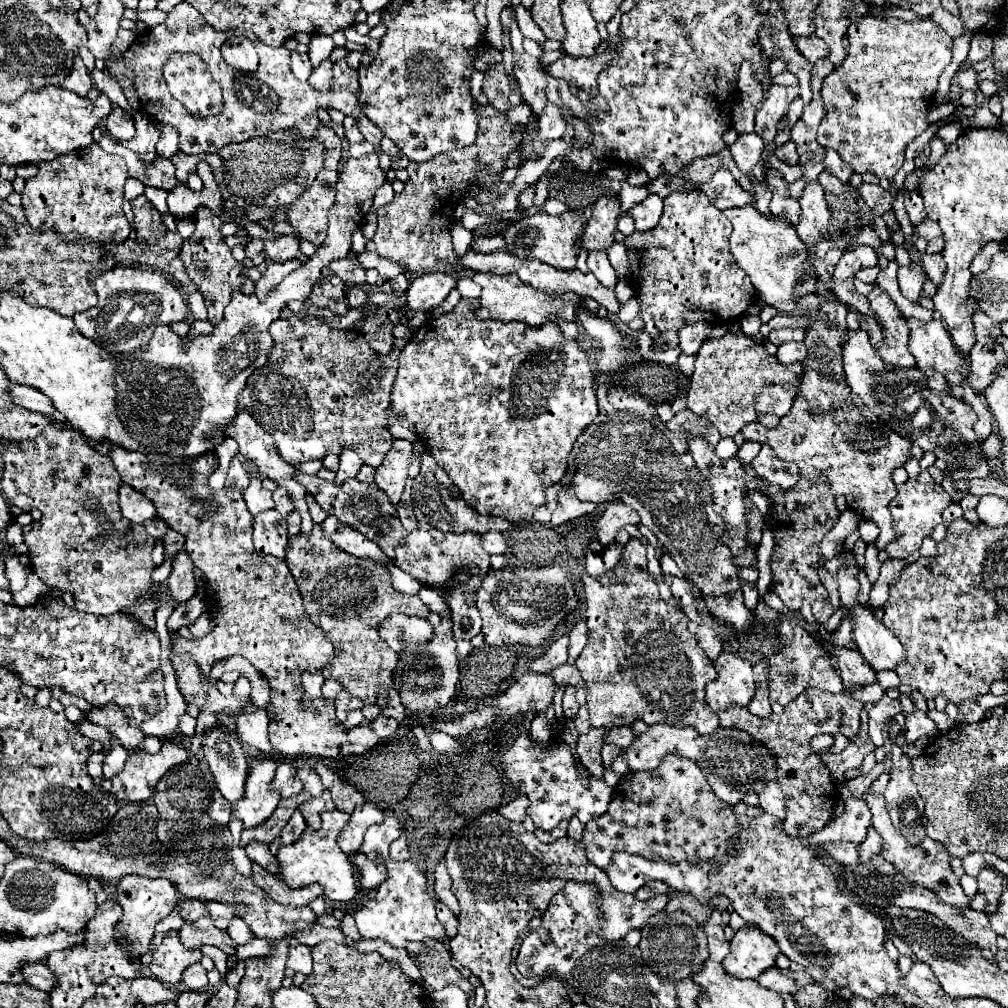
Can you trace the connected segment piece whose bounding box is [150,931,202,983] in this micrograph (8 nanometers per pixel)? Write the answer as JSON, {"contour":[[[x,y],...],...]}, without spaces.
{"contour":[[[170,931],[166,935],[166,939],[162,941],[162,945],[154,951],[150,971],[162,983],[178,983],[180,977],[182,977],[182,971],[188,965],[198,963],[200,957],[202,957],[202,953],[198,949],[186,949],[180,943],[178,933]]]}

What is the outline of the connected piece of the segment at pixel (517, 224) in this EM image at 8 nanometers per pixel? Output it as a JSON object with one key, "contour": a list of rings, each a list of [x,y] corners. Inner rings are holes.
{"contour":[[[536,213],[532,217],[524,217],[520,221],[514,221],[506,231],[504,239],[508,243],[508,249],[514,255],[520,255],[522,259],[538,259],[546,265],[552,265],[554,269],[570,271],[576,267],[576,255],[578,255],[578,239],[584,231],[586,221],[578,213],[564,213],[558,217]]]}

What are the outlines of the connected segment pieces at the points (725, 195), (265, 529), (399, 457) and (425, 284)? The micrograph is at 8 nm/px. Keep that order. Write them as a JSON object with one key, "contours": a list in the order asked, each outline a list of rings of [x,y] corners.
{"contours":[[[[718,169],[710,181],[700,185],[700,191],[704,191],[710,203],[722,211],[740,205],[754,205],[756,201],[756,191],[744,191],[728,169]]],[[[264,511],[254,517],[254,549],[260,555],[274,555],[284,559],[288,543],[286,519],[276,511]]],[[[394,439],[392,449],[386,453],[382,465],[376,469],[374,483],[390,497],[396,505],[404,491],[408,467],[412,461],[412,443],[406,439]]],[[[422,273],[408,287],[408,305],[412,311],[432,311],[446,299],[454,285],[456,279],[450,273]]]]}

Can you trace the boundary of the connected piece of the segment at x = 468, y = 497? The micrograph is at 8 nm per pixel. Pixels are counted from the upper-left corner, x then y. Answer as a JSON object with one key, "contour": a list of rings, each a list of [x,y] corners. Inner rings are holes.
{"contour":[[[461,298],[458,307],[446,315],[440,317],[430,317],[416,333],[414,337],[406,343],[404,351],[400,353],[400,367],[398,367],[398,375],[396,381],[392,385],[392,393],[390,393],[390,407],[402,415],[404,419],[408,419],[414,427],[416,433],[420,437],[420,441],[424,443],[424,447],[430,451],[430,455],[436,459],[436,463],[448,473],[448,477],[458,485],[458,489],[462,491],[464,501],[468,501],[468,505],[472,505],[472,509],[476,509],[480,515],[490,515],[490,517],[504,517],[508,521],[516,521],[522,515],[532,517],[532,513],[546,503],[544,497],[544,489],[558,483],[562,479],[562,475],[566,473],[566,459],[568,453],[572,449],[572,443],[576,441],[576,437],[584,431],[584,427],[588,427],[594,417],[598,415],[598,405],[596,405],[596,391],[594,391],[594,375],[590,369],[590,363],[586,361],[584,351],[578,347],[578,343],[568,341],[560,327],[556,323],[546,323],[540,329],[528,329],[524,323],[502,323],[502,321],[480,321],[476,317],[475,310],[479,306],[479,299],[472,300]],[[540,461],[544,463],[544,471],[536,473],[532,469],[532,465]]]}

